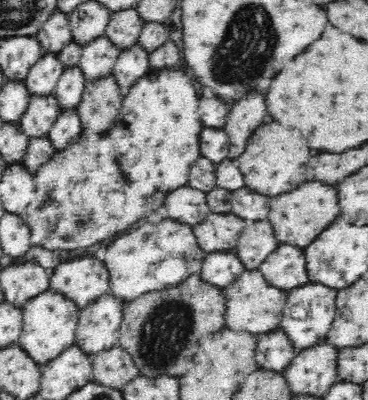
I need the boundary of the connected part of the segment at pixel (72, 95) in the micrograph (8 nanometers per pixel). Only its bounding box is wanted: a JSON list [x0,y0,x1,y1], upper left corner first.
[53,67,86,113]

